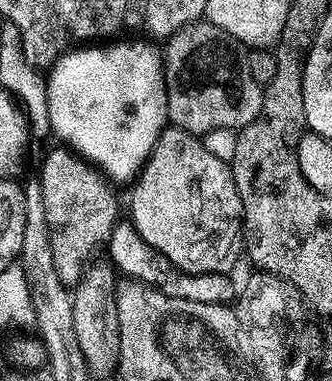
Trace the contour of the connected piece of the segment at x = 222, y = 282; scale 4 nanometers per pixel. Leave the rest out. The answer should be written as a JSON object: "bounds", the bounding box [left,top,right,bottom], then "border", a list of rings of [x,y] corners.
{"bounds":[108,219,236,303],"border":[[[119,219],[114,222],[114,229],[110,232],[110,239],[108,242],[108,260],[115,270],[123,278],[133,279],[135,281],[142,281],[146,285],[151,285],[155,289],[160,290],[164,295],[169,297],[175,297],[176,299],[192,299],[196,303],[230,303],[235,300],[236,297],[236,285],[229,280],[231,279],[225,273],[184,273],[182,270],[175,267],[175,265],[168,260],[162,253],[156,252],[153,247],[143,239],[139,237],[134,225],[128,219]]]}

